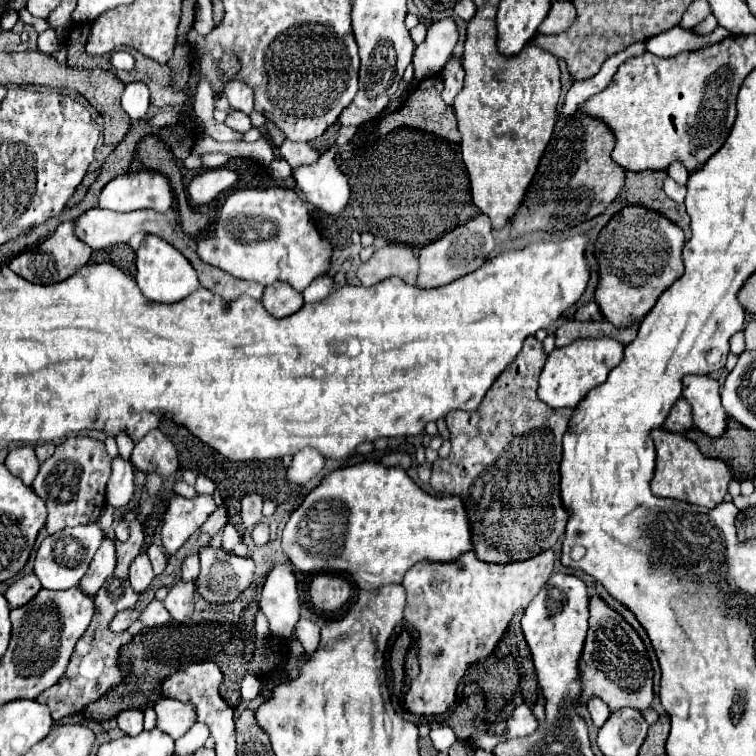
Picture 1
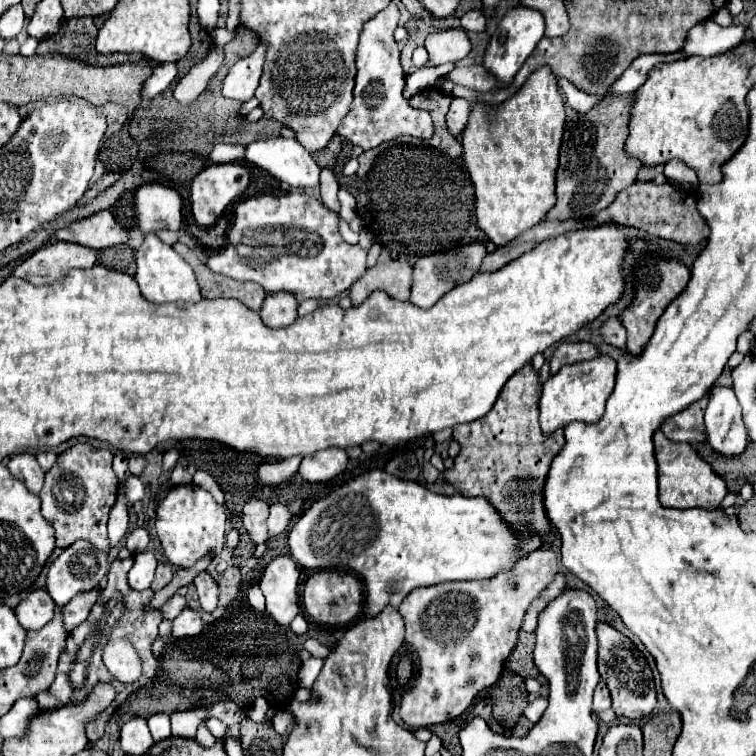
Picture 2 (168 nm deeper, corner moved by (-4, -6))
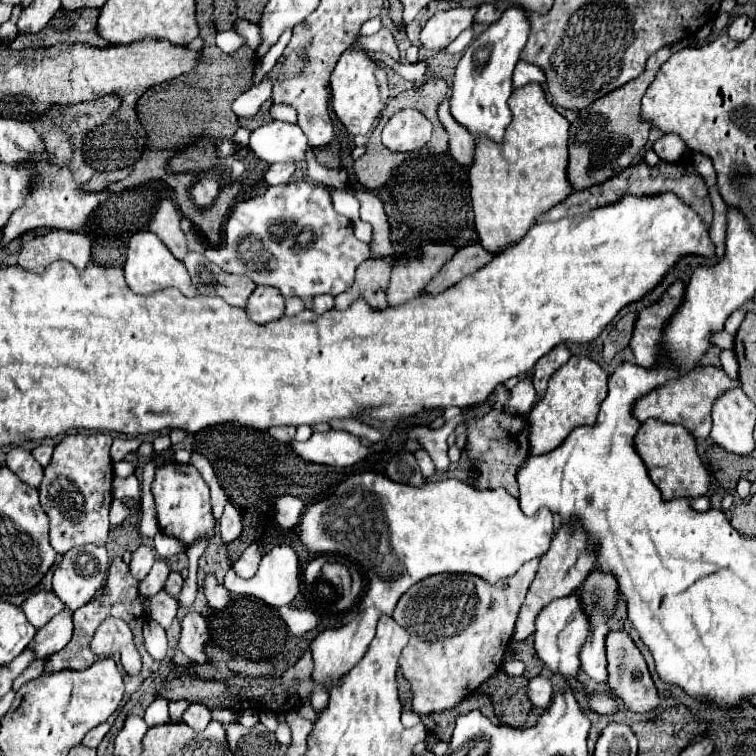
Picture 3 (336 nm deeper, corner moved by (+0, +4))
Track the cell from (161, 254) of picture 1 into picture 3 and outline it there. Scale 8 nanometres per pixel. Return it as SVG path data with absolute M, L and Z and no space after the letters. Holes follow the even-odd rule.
M140 231L130 239L128 251L126 251L124 275L126 275L128 287L138 295L150 295L154 291L166 289L166 287L176 287L186 297L196 295L196 287L192 287L192 281L190 281L190 275L188 275L184 263L182 261L178 263L178 259L166 249L166 245L162 245L158 235L150 233L150 231Z

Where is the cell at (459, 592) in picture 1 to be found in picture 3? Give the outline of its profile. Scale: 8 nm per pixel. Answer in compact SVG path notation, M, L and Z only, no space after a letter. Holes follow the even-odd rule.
M540 559L528 561L522 565L512 577L506 577L494 585L482 581L474 575L462 575L462 573L438 573L434 577L422 579L414 589L408 589L396 609L394 609L394 621L406 629L410 635L406 647L400 655L400 669L406 677L406 681L412 687L414 699L412 699L412 711L416 713L434 713L434 711L446 711L456 707L466 695L470 695L480 683L490 679L502 665L506 645L514 633L514 623L518 617L518 609L526 597L526 591L536 575Z

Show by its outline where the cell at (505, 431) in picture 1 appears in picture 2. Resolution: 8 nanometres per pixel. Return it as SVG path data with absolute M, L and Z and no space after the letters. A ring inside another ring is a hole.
M526 363L522 371L506 381L506 387L502 387L486 417L472 423L454 425L452 439L460 443L460 453L454 459L454 465L444 469L442 475L446 483L456 487L464 497L486 497L514 533L540 535L542 539L548 539L554 527L546 517L542 485L546 483L550 463L564 447L564 429L554 431L550 437L540 431L540 389L540 371L534 369L532 363Z

